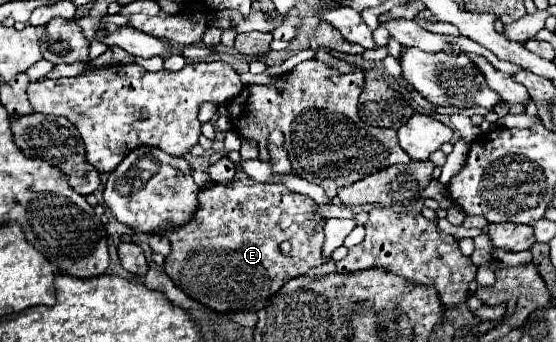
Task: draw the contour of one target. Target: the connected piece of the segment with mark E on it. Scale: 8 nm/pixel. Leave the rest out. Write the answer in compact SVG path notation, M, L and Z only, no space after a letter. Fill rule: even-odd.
M273 130L273 132L271 132L271 136L269 136L268 139L268 150L270 162L273 164L273 178L271 178L271 182L265 182L265 184L263 184L263 182L255 182L255 180L251 180L241 168L237 168L235 178L233 178L229 184L209 184L207 188L203 188L203 190L199 192L199 198L197 198L195 216L193 216L187 224L175 228L175 230L169 234L171 252L169 252L169 256L165 256L165 268L163 268L165 274L167 274L167 276L175 282L175 286L181 288L187 296L191 296L193 300L197 300L197 302L201 302L201 304L205 304L205 306L209 306L209 308L213 308L213 310L217 310L217 312L229 312L229 314L233 314L233 312L247 312L247 310L249 310L249 312L257 312L257 310L261 310L261 308L267 306L269 298L271 298L285 282L289 282L291 278L301 276L301 274L305 274L307 270L311 270L311 268L315 268L315 266L321 266L323 262L329 260L329 258L323 258L323 254L321 254L321 252L323 252L323 226L325 226L325 218L315 212L317 204L315 204L309 196L291 192L291 190L281 182L281 172L295 172L291 166L291 162L289 162L289 158L287 158L287 152L285 152L283 132L279 132L279 130ZM283 244L289 244L289 248L287 248L285 252L283 252Z

